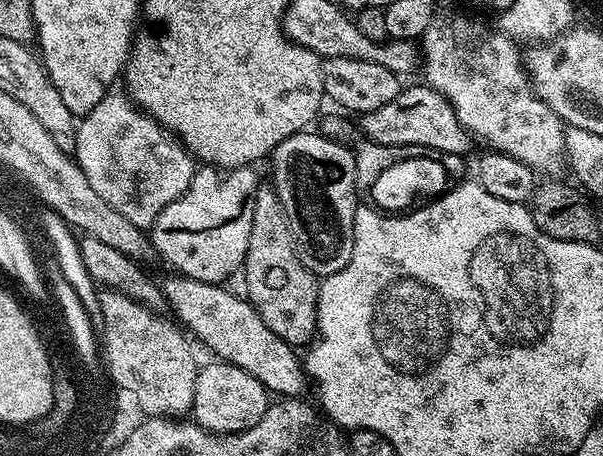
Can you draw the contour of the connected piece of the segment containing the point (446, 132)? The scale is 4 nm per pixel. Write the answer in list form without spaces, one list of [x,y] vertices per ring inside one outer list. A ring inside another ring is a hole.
[[[420,84],[400,89],[399,94],[389,104],[381,104],[373,112],[362,115],[361,130],[366,141],[385,144],[386,146],[417,146],[420,151],[436,150],[439,156],[445,154],[466,155],[466,150],[473,143],[473,136],[453,110],[453,104],[441,92],[433,87]]]

